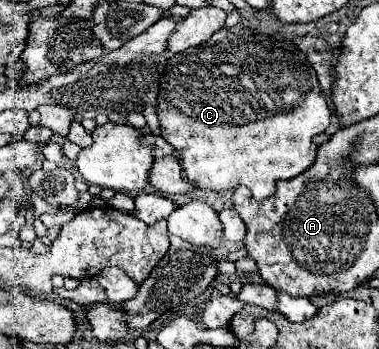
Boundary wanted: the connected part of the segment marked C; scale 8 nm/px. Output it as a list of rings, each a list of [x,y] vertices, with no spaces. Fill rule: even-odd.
[[[234,25],[230,29],[220,29],[204,45],[186,49],[182,53],[176,53],[176,55],[170,57],[170,61],[168,61],[164,73],[162,73],[162,79],[160,79],[156,115],[158,115],[158,121],[160,121],[162,137],[178,153],[178,159],[180,159],[180,165],[182,165],[182,169],[186,173],[186,179],[194,187],[198,187],[198,189],[210,189],[210,191],[232,191],[232,189],[244,185],[244,187],[248,187],[254,193],[254,197],[258,201],[262,201],[262,199],[266,199],[266,197],[270,197],[274,193],[278,179],[292,179],[292,177],[300,175],[302,171],[306,171],[314,163],[318,147],[312,143],[312,137],[326,131],[326,127],[330,125],[332,111],[328,107],[328,101],[322,95],[322,89],[318,85],[318,79],[316,79],[316,71],[306,61],[306,55],[294,43],[284,43],[284,41],[260,35],[260,33],[256,33],[256,31],[248,29],[248,27]]]

